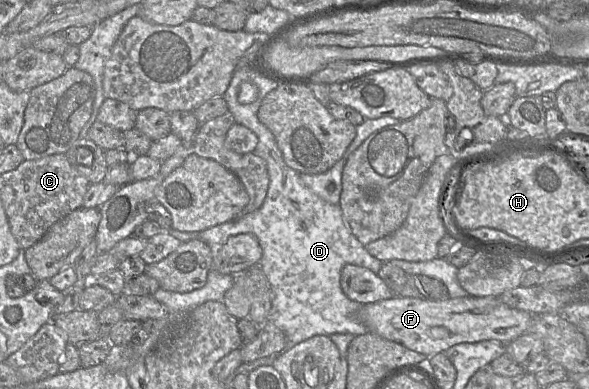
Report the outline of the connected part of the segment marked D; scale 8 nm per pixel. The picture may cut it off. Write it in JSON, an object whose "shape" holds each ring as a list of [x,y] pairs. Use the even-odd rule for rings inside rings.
{"shape":[[[247,57],[242,58],[237,65],[223,97],[234,122],[244,125],[258,137],[253,152],[264,159],[267,165],[267,195],[258,209],[235,221],[201,232],[183,232],[174,228],[166,231],[181,242],[196,239],[211,248],[223,246],[229,237],[238,234],[249,233],[257,238],[262,249],[259,267],[272,290],[272,307],[268,321],[273,322],[286,338],[286,345],[281,353],[316,335],[364,334],[368,330],[356,318],[356,314],[365,304],[353,301],[344,294],[340,285],[341,271],[345,265],[354,264],[378,274],[383,262],[372,256],[353,235],[340,204],[329,203],[317,196],[303,184],[301,174],[285,163],[274,135],[257,116],[262,99],[277,84],[247,67],[246,59]]]}

